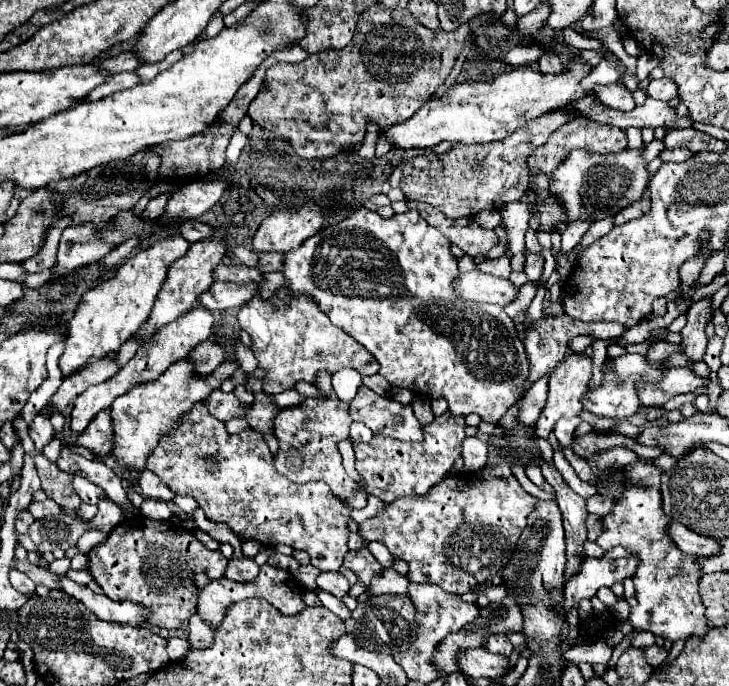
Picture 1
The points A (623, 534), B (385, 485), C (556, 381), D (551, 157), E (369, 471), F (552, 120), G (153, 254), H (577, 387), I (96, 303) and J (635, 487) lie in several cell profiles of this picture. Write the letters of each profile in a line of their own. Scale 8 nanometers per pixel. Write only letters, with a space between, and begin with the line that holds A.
A J
B E
C H
D
F
G I

